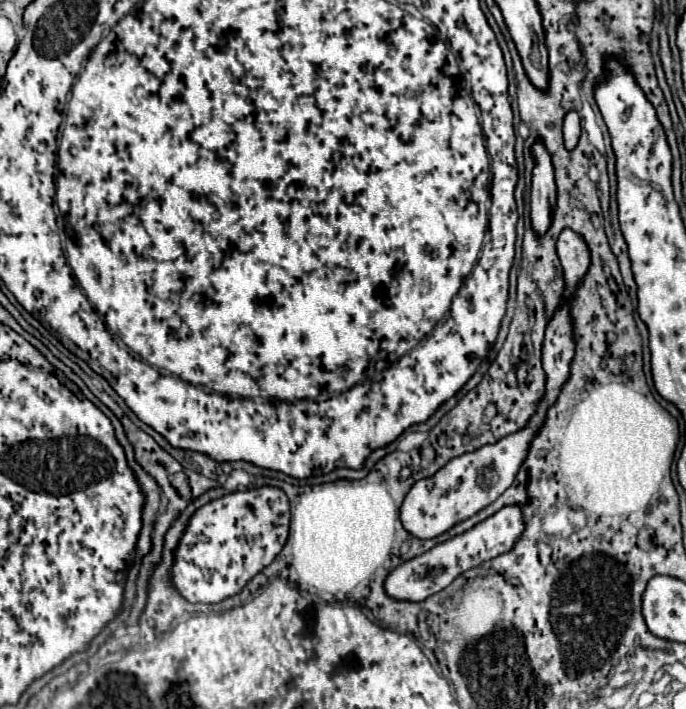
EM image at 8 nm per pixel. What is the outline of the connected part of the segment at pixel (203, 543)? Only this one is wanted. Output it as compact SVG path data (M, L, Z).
M262 486L246 492L232 492L224 498L212 500L190 518L190 526L186 528L184 538L174 552L172 580L178 586L178 592L190 602L222 602L230 596L242 592L242 588L272 560L280 554L286 544L290 526L290 504L286 494L280 488Z

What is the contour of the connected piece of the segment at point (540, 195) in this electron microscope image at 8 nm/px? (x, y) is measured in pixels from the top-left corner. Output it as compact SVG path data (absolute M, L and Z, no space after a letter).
M536 142L532 146L532 154L536 158L536 166L532 176L530 220L534 234L540 238L550 228L550 218L556 208L556 184L554 184L554 168L542 142Z

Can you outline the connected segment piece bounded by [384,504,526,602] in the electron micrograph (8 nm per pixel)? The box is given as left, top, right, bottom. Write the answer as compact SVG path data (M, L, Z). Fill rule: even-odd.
M518 504L504 506L496 514L492 514L490 518L486 518L486 520L478 522L474 528L466 530L464 534L458 534L452 540L446 540L446 542L434 546L432 550L424 552L422 556L412 558L412 560L404 562L402 566L398 566L386 578L386 584L384 584L386 592L396 600L422 602L428 596L432 596L432 594L440 592L442 588L446 588L462 572L466 572L474 566L480 566L482 562L488 562L488 560L492 560L500 554L510 552L512 546L522 538L524 528L526 528L526 524L524 524L522 508Z

